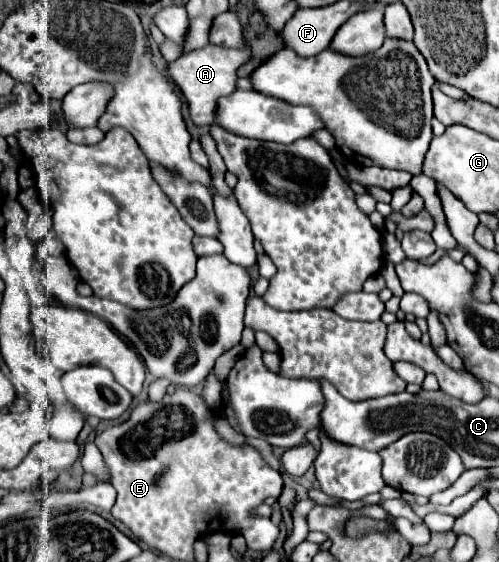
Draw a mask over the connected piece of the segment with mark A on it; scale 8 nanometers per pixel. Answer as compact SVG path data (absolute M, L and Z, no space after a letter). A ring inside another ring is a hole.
M207 44L203 50L193 50L179 56L175 62L167 64L167 72L173 82L181 88L183 98L187 100L189 114L195 126L211 126L215 116L215 102L223 94L231 94L235 90L237 68L247 62L249 52L243 48L223 48Z

